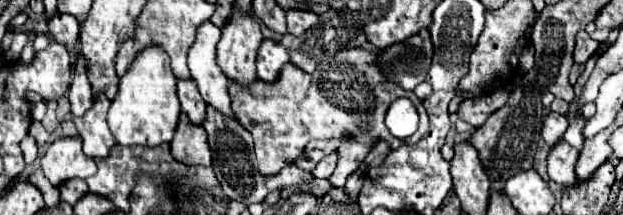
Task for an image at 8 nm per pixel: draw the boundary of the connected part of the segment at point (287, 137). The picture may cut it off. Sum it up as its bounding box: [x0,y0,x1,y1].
[228,49,428,175]

